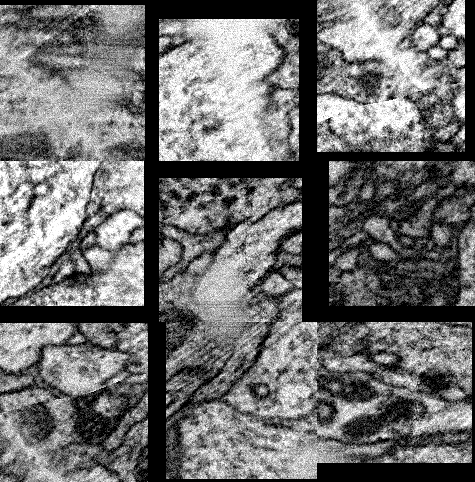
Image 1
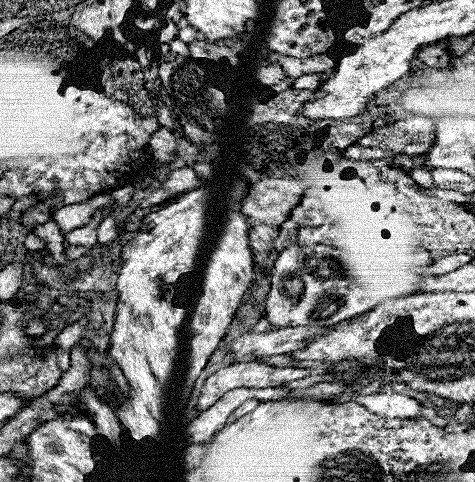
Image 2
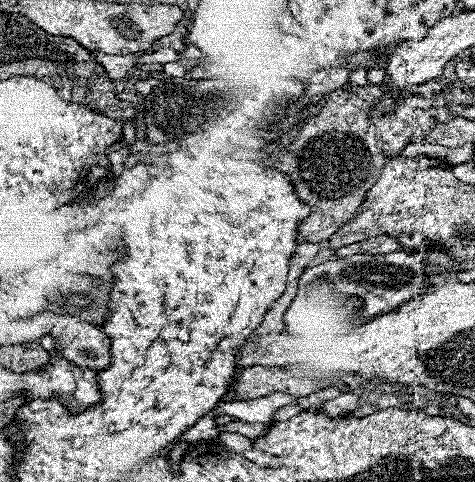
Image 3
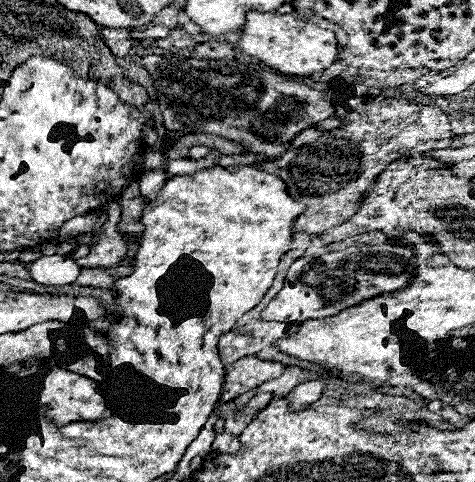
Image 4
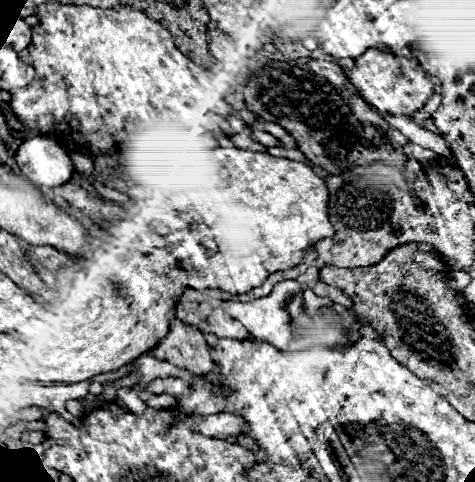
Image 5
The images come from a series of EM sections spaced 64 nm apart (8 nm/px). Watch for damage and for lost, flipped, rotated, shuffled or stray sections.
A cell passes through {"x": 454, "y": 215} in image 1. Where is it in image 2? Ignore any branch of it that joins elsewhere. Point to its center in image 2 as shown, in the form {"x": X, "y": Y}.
{"x": 135, "y": 221}

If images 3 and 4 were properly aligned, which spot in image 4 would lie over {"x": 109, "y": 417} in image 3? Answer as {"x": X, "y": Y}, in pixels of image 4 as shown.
{"x": 108, "y": 429}

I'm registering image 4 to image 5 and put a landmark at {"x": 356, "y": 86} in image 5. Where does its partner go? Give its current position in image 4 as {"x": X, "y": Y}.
{"x": 260, "y": 56}

